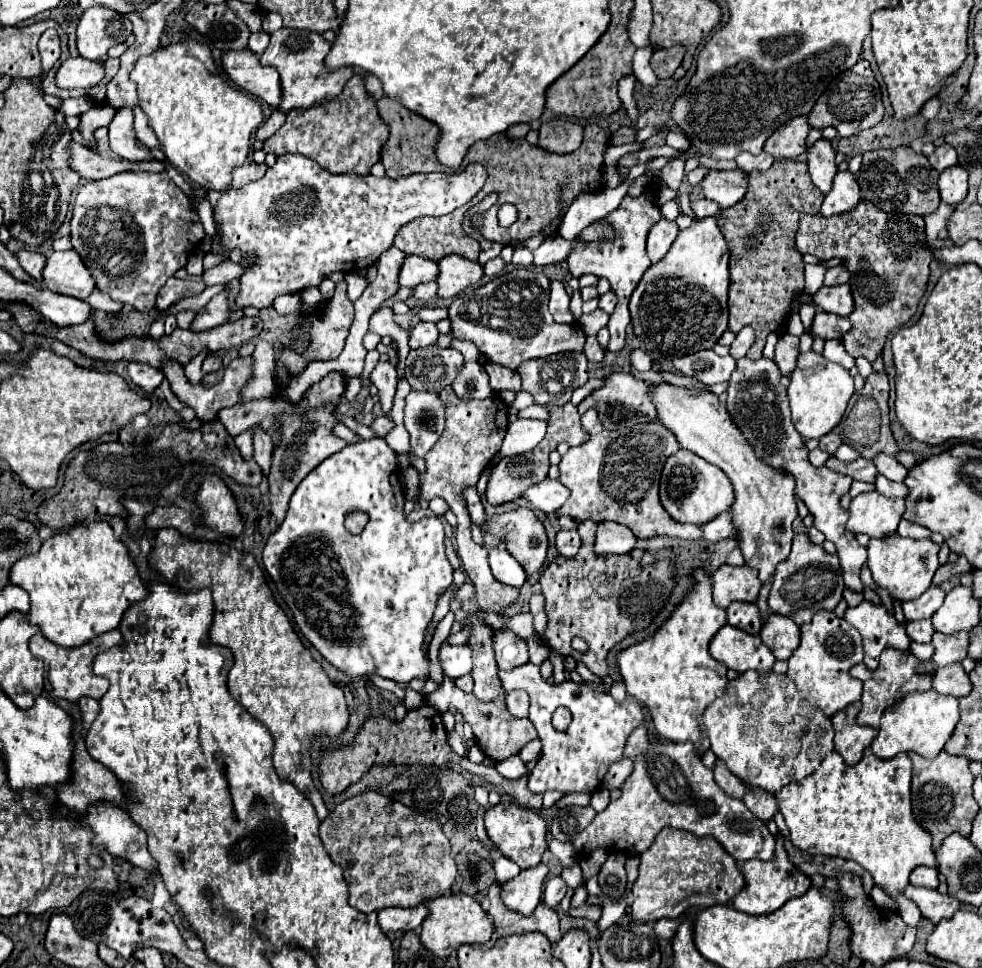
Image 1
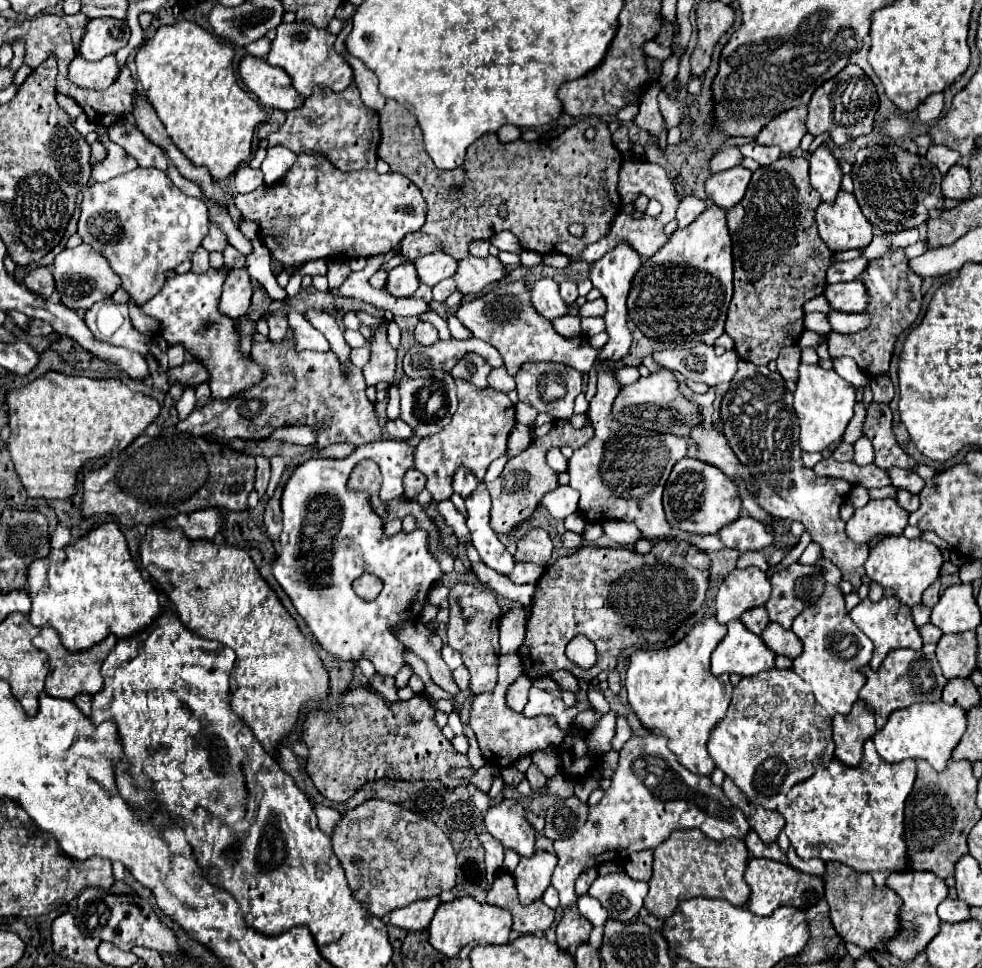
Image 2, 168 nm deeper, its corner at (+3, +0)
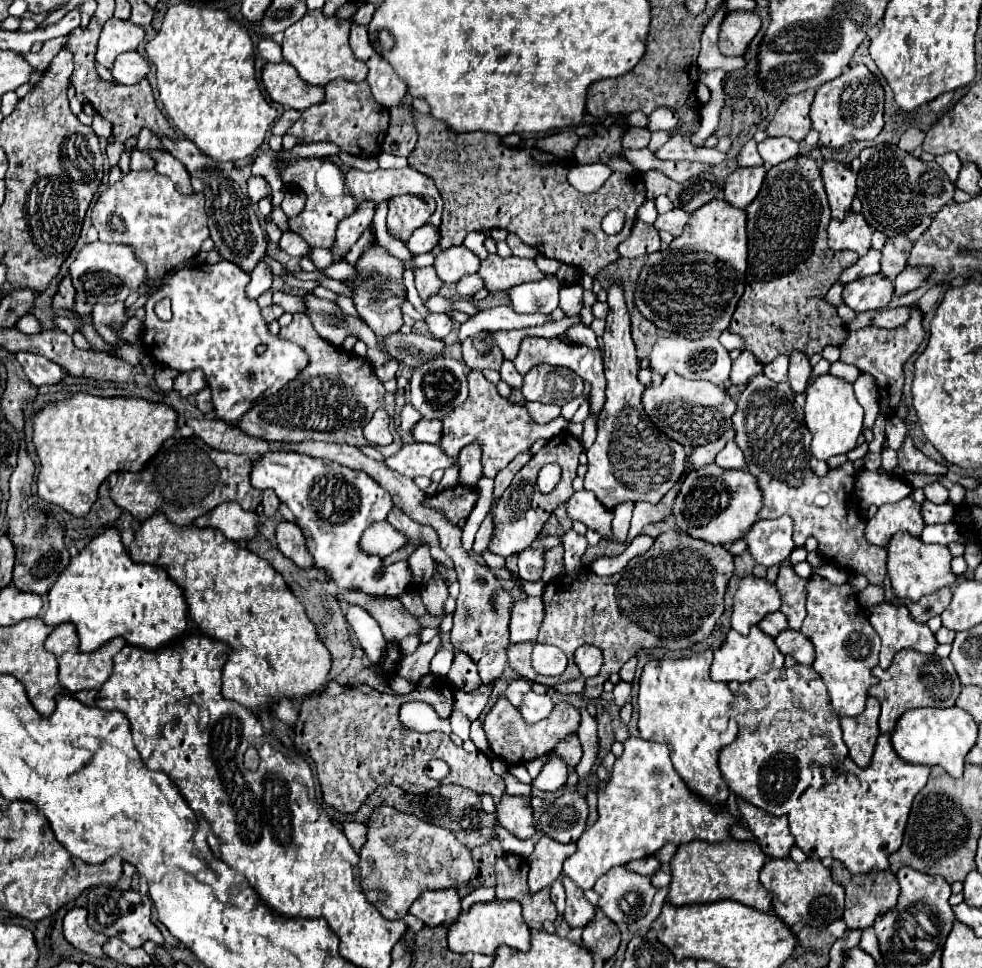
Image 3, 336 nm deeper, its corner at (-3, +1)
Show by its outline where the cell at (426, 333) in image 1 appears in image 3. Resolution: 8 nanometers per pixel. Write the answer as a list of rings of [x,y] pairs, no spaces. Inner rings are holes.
[[[428,314],[426,318],[426,324],[430,328],[430,334],[438,340],[446,338],[448,332],[452,330],[452,320],[446,316],[446,314]]]

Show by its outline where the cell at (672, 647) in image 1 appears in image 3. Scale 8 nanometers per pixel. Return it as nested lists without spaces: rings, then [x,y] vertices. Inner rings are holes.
[[[712,648],[704,652],[696,652],[686,658],[678,660],[650,660],[646,662],[642,676],[640,676],[640,692],[638,692],[638,728],[640,736],[654,742],[668,744],[672,752],[672,762],[676,772],[686,780],[688,788],[708,800],[712,806],[724,804],[728,798],[728,782],[718,768],[718,752],[730,744],[738,734],[736,712],[734,712],[734,694],[726,682],[714,682],[710,678],[710,664],[712,664]]]

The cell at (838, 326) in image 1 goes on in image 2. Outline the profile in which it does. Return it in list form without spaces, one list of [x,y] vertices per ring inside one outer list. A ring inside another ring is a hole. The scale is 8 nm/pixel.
[[[830,311],[828,321],[832,325],[832,331],[838,333],[856,333],[864,327],[868,327],[868,313],[840,313]]]

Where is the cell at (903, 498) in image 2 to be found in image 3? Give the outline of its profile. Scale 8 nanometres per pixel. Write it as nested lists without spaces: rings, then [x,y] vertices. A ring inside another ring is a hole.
[[[930,500],[922,502],[922,518],[926,524],[936,524],[936,522],[950,522],[954,516],[954,506],[950,504],[934,504]]]

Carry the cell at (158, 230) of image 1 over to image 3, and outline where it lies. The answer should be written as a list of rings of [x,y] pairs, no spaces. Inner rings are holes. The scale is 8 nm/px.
[[[156,170],[128,172],[116,184],[108,186],[92,208],[92,226],[98,230],[102,242],[116,242],[134,248],[136,258],[146,266],[146,282],[156,282],[184,260],[194,258],[200,252],[202,242],[210,236],[208,218],[204,210],[204,194],[180,194],[174,188],[174,182],[170,182],[168,176],[162,176]]]

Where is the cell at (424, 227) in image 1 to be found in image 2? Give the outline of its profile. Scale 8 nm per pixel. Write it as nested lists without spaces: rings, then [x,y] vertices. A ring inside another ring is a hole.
[[[388,99],[386,107],[380,111],[382,141],[378,147],[378,157],[382,157],[392,171],[406,175],[418,185],[428,203],[426,225],[406,235],[400,243],[402,255],[408,259],[444,251],[460,261],[468,257],[470,241],[490,239],[490,235],[500,231],[512,231],[522,249],[542,255],[564,253],[570,261],[580,261],[580,251],[584,251],[588,243],[596,243],[596,239],[608,235],[612,219],[616,211],[620,211],[618,171],[622,153],[614,147],[606,121],[598,117],[582,119],[560,137],[532,143],[524,139],[500,143],[496,133],[490,133],[468,147],[462,167],[442,171],[432,163],[422,145],[410,143],[410,117],[406,107]],[[588,127],[596,129],[594,141],[584,139]],[[500,205],[506,205],[508,217],[500,217]],[[570,223],[586,225],[586,235],[582,239],[572,237],[568,233]]]

